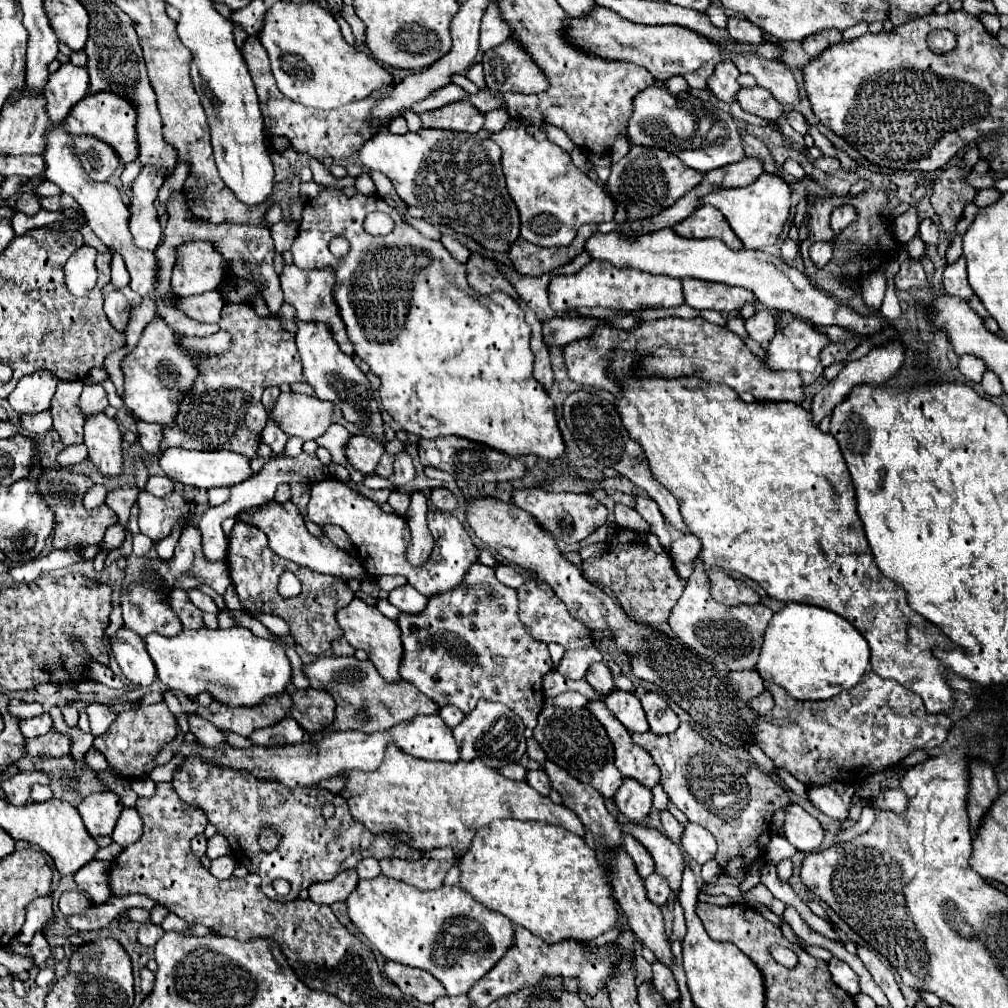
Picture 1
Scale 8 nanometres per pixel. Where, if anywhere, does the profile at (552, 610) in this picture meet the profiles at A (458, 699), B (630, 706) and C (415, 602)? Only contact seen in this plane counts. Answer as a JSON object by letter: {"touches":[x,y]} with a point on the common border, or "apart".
{"A":{"touches":[524,623]},"B":"apart","C":"apart"}

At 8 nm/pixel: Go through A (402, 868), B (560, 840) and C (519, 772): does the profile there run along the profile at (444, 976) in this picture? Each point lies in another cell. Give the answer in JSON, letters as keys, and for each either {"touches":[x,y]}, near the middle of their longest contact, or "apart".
{"A":{"touches":[410,884]},"B":{"touches":[484,905]},"C":"apart"}

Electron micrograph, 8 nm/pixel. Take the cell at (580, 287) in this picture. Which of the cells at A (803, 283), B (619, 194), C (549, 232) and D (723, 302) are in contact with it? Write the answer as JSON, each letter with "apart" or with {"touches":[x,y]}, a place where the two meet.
{"A":{"touches":[636,269]},"B":"apart","C":"apart","D":{"touches":[682,290]}}

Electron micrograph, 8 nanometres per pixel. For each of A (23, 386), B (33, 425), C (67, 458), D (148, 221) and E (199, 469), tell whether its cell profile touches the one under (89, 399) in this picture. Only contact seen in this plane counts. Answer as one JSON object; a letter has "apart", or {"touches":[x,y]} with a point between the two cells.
{"A":"apart","B":"apart","C":"apart","D":"apart","E":"apart"}

